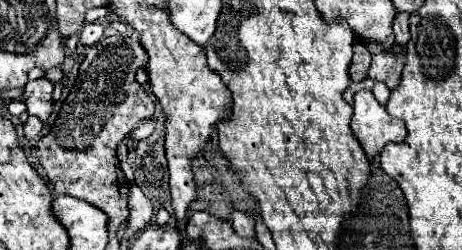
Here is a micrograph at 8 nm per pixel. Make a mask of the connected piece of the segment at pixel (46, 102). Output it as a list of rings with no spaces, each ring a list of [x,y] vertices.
[[[38,78],[38,80],[26,82],[24,92],[22,92],[22,100],[24,100],[24,104],[28,106],[26,112],[28,112],[30,116],[38,116],[44,124],[46,124],[46,120],[50,118],[52,108],[54,108],[52,88],[54,88],[54,82],[44,80],[44,78]]]

